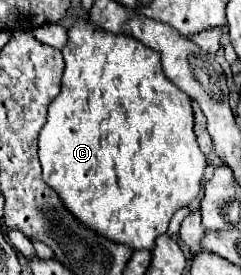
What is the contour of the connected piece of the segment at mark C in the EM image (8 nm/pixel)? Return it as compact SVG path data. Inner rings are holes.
M78 18L72 28L68 30L68 44L62 48L62 56L64 56L64 76L62 76L62 92L50 102L48 106L48 122L40 132L40 142L38 142L38 154L40 154L40 162L42 162L42 172L44 172L44 182L48 186L52 186L62 202L66 202L66 208L84 224L90 226L94 230L98 230L98 234L114 240L114 242L122 242L132 246L134 250L150 250L154 248L154 240L162 234L166 234L168 224L172 214L178 208L190 206L190 202L198 196L200 192L200 182L204 176L204 168L206 168L206 156L202 154L202 150L198 148L196 142L196 134L194 134L194 114L192 114L192 106L190 106L190 96L182 90L178 90L162 72L162 64L160 64L160 54L154 52L152 48L144 46L142 42L138 42L132 36L126 34L110 34L106 30L98 30L98 26L94 26L88 18Z

